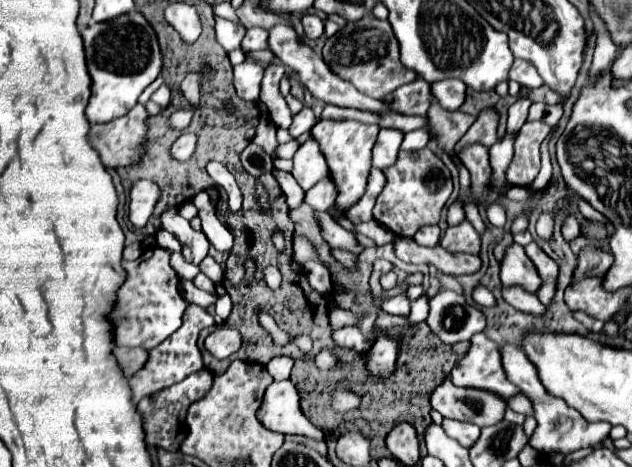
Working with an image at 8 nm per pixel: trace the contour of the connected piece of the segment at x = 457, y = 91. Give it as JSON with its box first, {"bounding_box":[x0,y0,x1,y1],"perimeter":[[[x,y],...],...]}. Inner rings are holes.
{"bounding_box":[431,79,465,111],"perimeter":[[[443,79],[431,83],[433,99],[447,111],[457,111],[465,99],[465,83],[457,79]]]}

